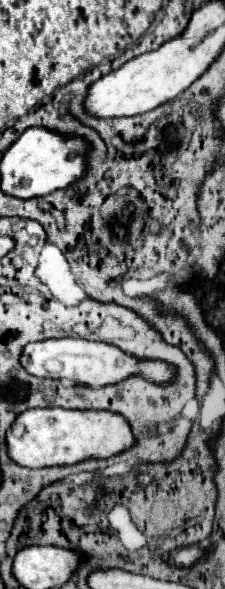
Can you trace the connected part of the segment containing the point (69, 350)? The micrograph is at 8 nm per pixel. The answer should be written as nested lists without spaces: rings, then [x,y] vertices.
[[[59,338],[59,340],[41,340],[25,346],[21,354],[23,368],[39,378],[67,378],[75,384],[85,386],[107,386],[123,382],[131,376],[141,376],[151,384],[169,386],[175,382],[177,368],[165,360],[147,360],[123,352],[121,348],[105,342],[91,342],[85,338]]]

